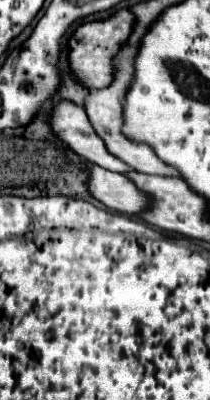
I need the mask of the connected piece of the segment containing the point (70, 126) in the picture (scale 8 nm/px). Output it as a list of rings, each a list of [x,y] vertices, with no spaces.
[[[61,99],[51,105],[49,129],[55,139],[65,143],[67,149],[85,157],[87,161],[117,173],[131,171],[129,167],[125,167],[125,163],[119,163],[105,151],[105,145],[101,143],[101,139],[97,139],[97,133],[93,131],[83,107],[75,105],[73,101]]]

